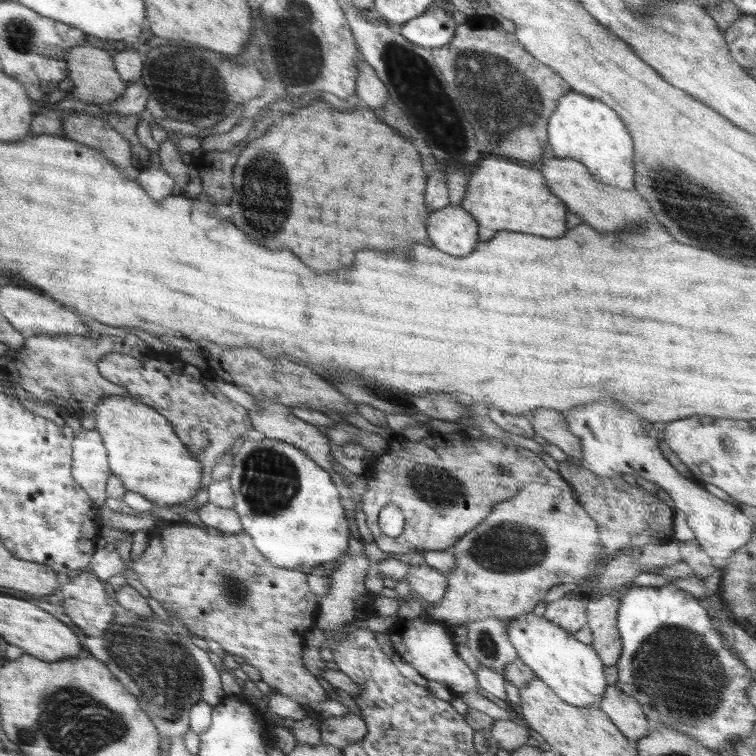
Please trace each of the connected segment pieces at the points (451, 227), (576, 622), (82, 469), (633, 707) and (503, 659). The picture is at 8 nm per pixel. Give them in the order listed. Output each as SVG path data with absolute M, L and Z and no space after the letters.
M460 204L431 212L425 225L433 246L454 257L470 254L480 242L477 220Z
M571 595L560 600L547 603L543 615L550 622L573 634L587 625L587 597L583 595Z
M84 430L72 443L71 477L87 492L88 497L102 506L107 500L106 480L110 476L106 447L100 433Z
M616 685L606 687L598 705L618 730L633 742L648 736L652 731L652 724L643 713L640 703L635 698L624 694Z
M483 618L462 624L468 628L468 639L465 643L479 664L490 667L503 676L505 666L518 659L503 621Z

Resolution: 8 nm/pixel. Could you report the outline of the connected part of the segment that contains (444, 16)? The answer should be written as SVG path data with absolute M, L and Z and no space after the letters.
M433 5L420 17L401 24L397 31L414 44L433 49L448 44L458 31L458 26L449 12Z

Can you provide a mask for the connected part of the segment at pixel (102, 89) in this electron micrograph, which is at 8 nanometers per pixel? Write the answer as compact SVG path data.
M85 43L74 46L65 52L65 60L69 68L68 78L75 86L70 96L90 104L112 104L125 91L128 83L122 80L122 77L114 68L113 56L108 55L104 50L100 50L98 46Z

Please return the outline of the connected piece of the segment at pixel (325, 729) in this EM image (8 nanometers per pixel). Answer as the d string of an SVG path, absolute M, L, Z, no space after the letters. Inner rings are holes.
M351 711L340 717L324 718L319 729L321 744L329 744L342 750L351 742L361 741L367 733L366 723Z

